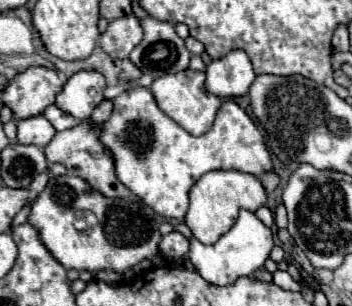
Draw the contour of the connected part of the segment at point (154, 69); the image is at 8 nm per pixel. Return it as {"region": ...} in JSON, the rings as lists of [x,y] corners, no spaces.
{"region":[[[147,16],[141,20],[143,40],[133,48],[129,60],[143,72],[153,78],[163,74],[175,74],[189,66],[189,50],[185,42],[177,36],[173,24],[155,20]]]}

